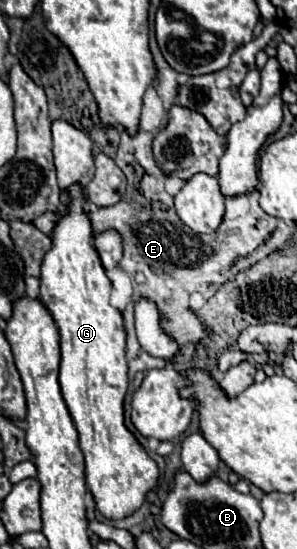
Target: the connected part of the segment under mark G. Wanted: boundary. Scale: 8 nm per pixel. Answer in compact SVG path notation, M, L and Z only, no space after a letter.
M72 186L70 198L66 202L66 214L60 216L52 232L52 248L46 252L40 276L40 300L52 312L56 326L60 330L60 390L72 422L80 432L80 450L86 460L86 486L92 492L98 512L108 520L120 520L134 514L146 500L148 492L158 482L158 466L148 456L148 452L136 442L136 436L124 424L124 396L128 392L128 362L124 354L126 332L122 314L110 306L112 282L100 264L98 252L92 246L92 224L82 210L84 194L80 186Z

